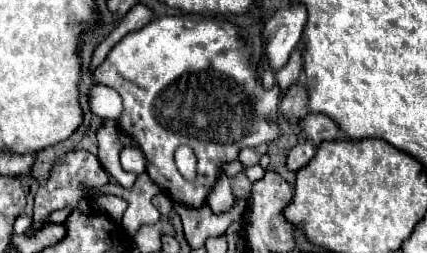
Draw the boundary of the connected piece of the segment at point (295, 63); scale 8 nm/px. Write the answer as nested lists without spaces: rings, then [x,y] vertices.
[[[295,48],[291,52],[291,62],[285,64],[283,70],[279,70],[275,74],[275,80],[281,88],[281,98],[287,94],[287,90],[291,88],[291,84],[299,82],[299,76],[301,76],[301,70],[303,70],[303,58],[301,58],[301,48]]]

